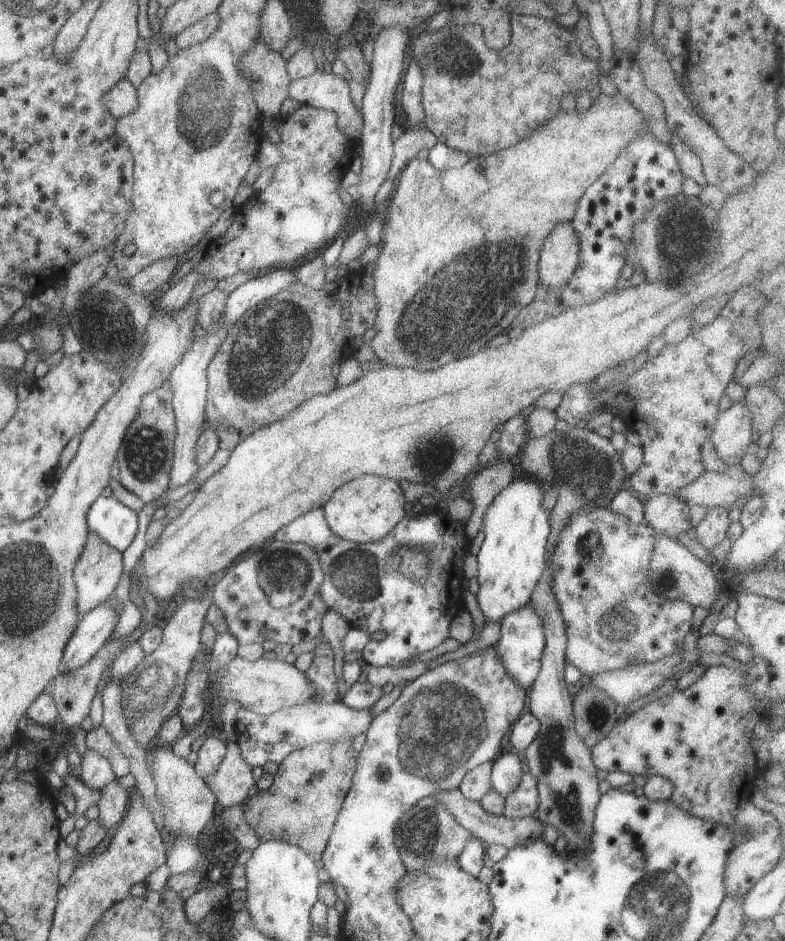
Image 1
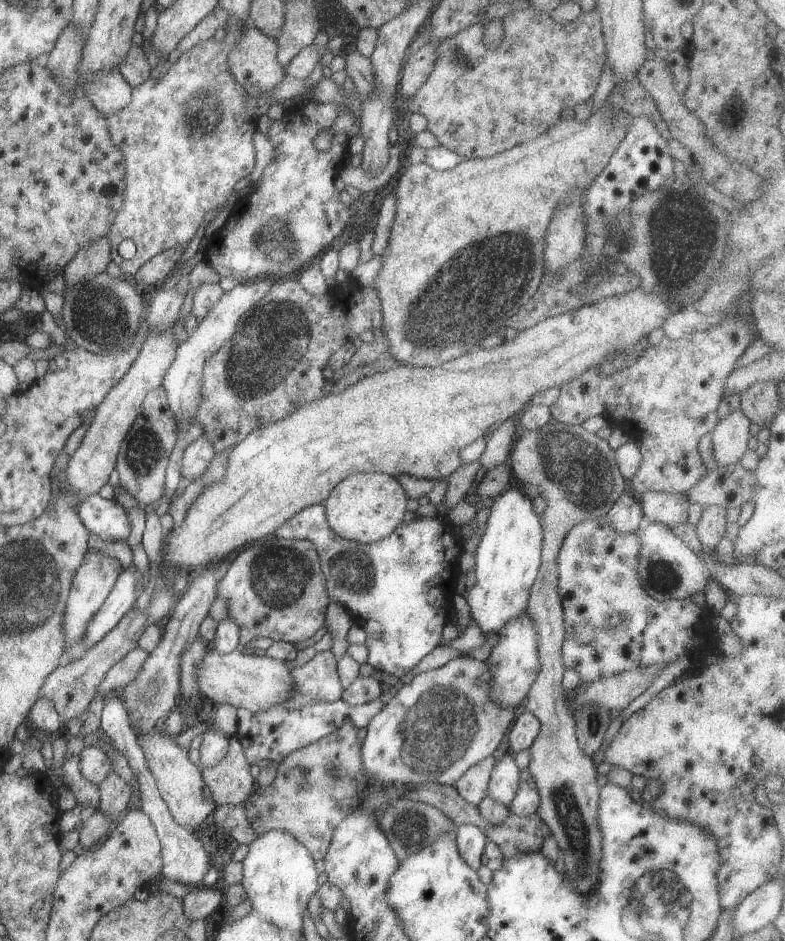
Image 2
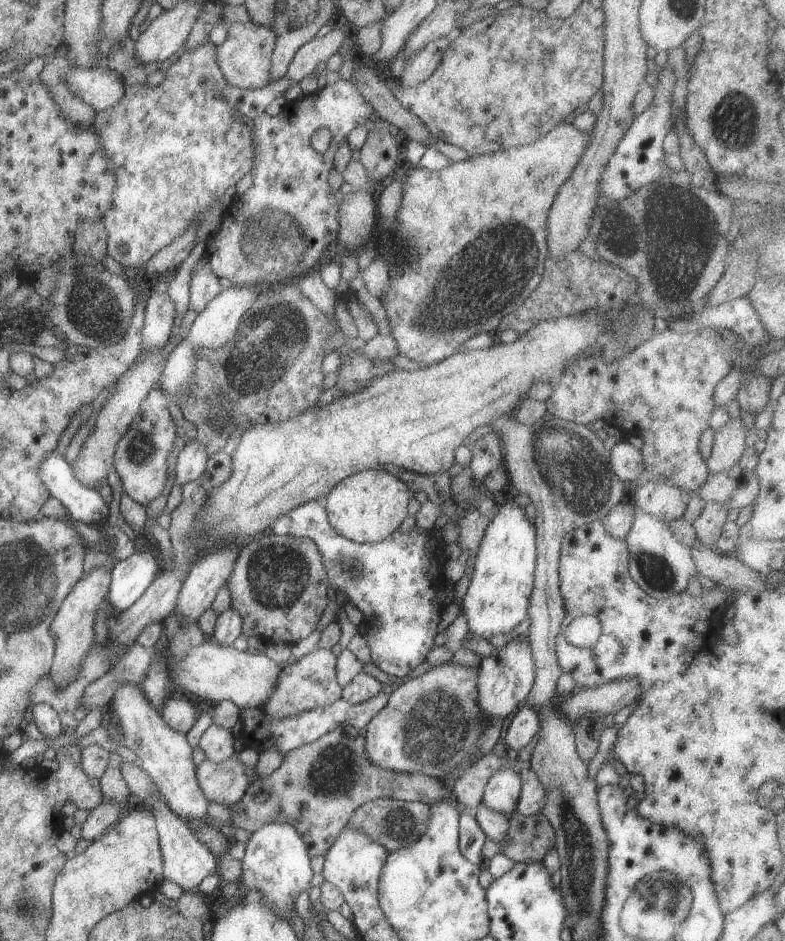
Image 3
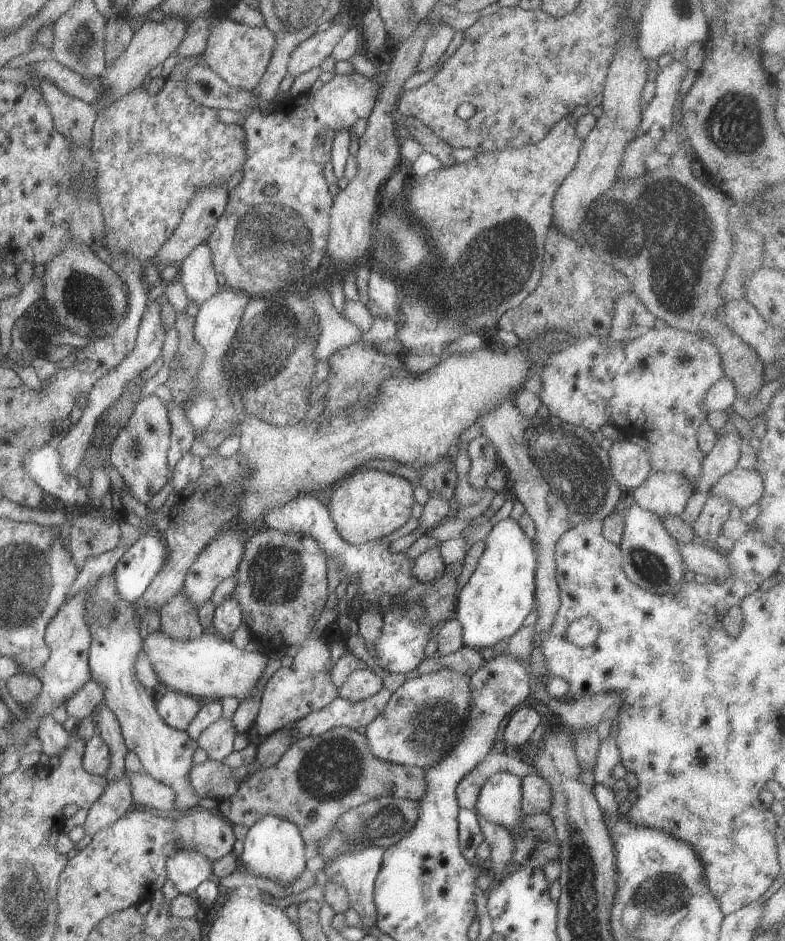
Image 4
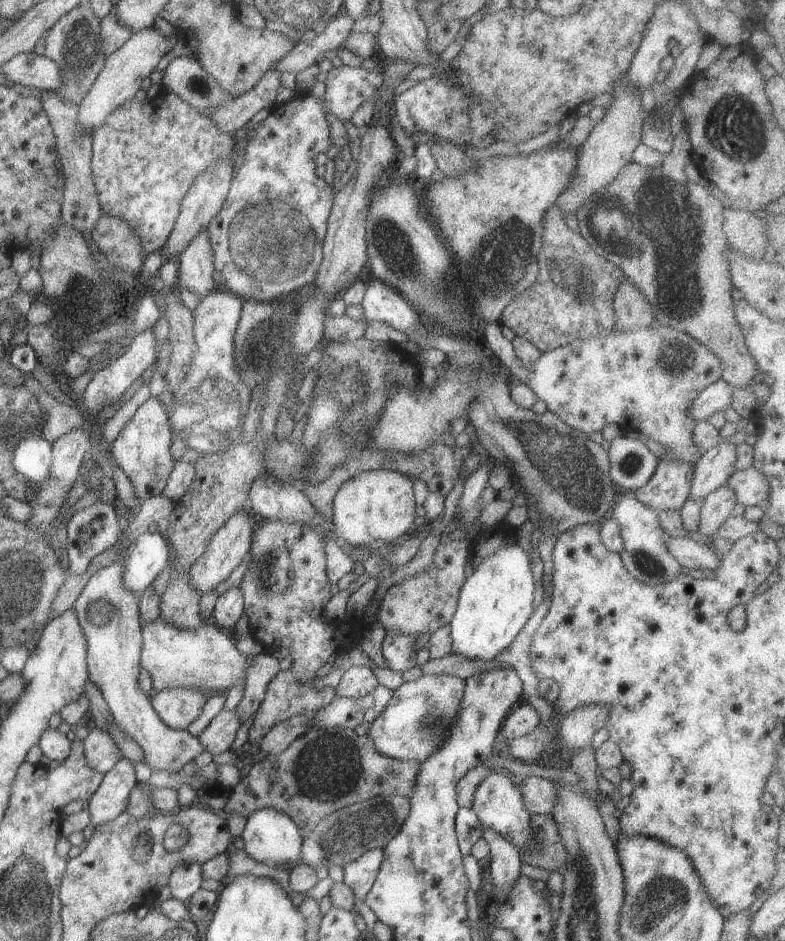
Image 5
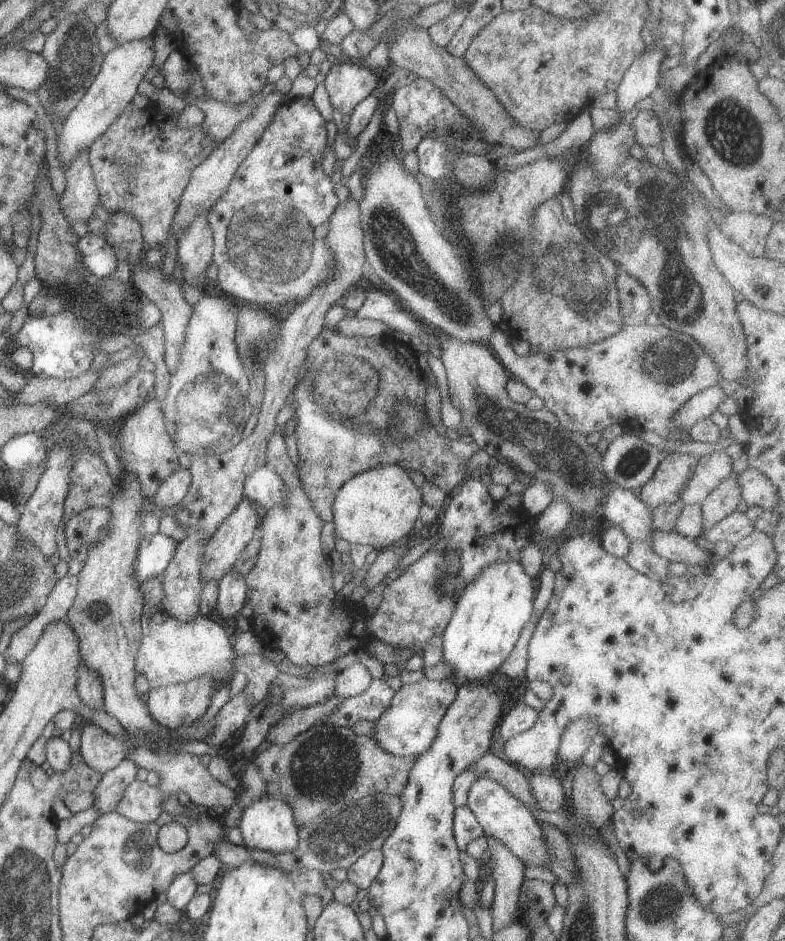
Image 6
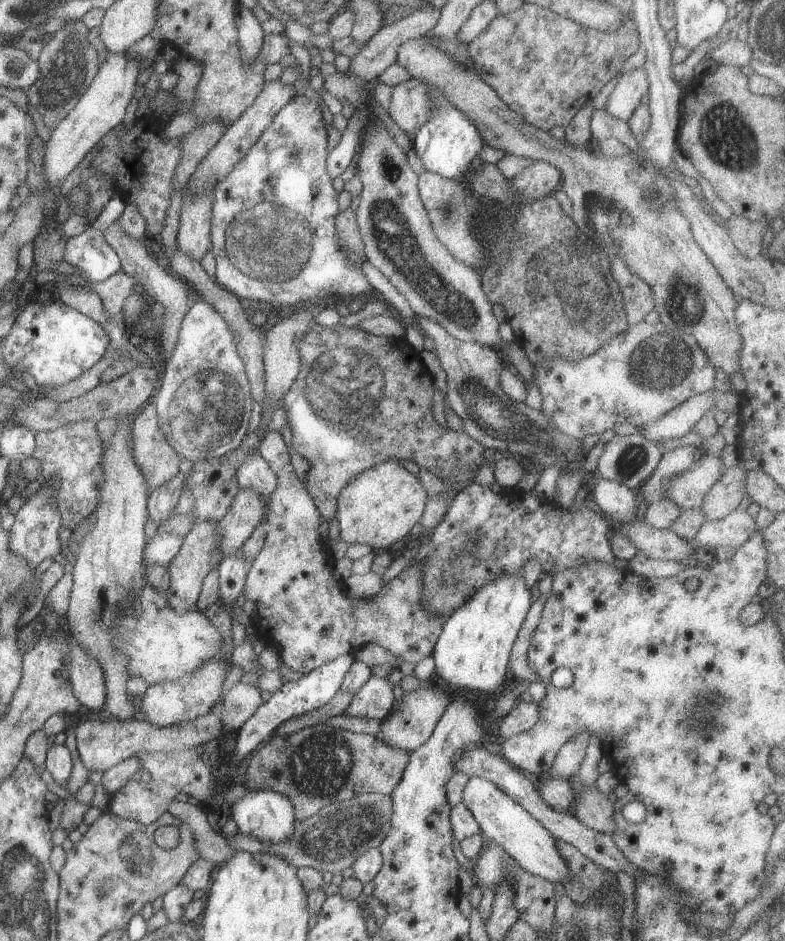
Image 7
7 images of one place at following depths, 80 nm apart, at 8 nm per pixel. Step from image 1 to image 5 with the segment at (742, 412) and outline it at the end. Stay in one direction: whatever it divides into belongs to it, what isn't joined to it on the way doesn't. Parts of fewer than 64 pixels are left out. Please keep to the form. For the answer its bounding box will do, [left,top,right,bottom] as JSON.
[689,439,738,500]

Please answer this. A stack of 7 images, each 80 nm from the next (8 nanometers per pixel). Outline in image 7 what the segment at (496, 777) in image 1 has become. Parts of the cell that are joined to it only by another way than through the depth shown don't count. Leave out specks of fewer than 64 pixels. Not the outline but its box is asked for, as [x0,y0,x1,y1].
[463,777,571,884]

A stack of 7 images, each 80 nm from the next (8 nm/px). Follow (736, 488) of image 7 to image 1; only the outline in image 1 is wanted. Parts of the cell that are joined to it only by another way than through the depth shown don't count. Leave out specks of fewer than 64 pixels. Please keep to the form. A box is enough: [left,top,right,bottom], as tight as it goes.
[694,507,730,554]

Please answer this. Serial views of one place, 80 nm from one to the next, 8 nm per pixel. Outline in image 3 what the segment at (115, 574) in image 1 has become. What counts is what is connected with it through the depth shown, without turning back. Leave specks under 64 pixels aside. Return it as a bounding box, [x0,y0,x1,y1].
[49,565,112,685]

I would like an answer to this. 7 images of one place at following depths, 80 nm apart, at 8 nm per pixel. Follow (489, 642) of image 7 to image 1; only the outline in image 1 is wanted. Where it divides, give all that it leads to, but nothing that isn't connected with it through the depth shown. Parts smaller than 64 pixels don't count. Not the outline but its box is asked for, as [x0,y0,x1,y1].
[476,472,551,622]

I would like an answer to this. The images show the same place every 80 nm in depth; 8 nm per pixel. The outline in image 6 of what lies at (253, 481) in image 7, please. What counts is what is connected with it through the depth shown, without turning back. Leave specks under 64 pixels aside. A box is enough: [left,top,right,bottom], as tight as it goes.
[244,465,285,512]

